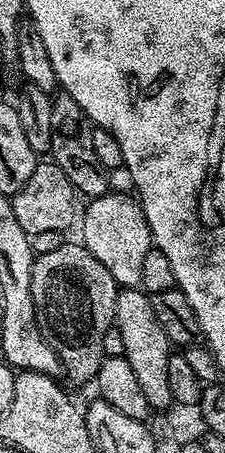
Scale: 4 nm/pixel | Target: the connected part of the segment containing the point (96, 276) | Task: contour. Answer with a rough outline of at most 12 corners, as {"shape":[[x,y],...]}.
{"shape":[[86,246],[36,257],[39,331],[90,383],[120,287]]}

